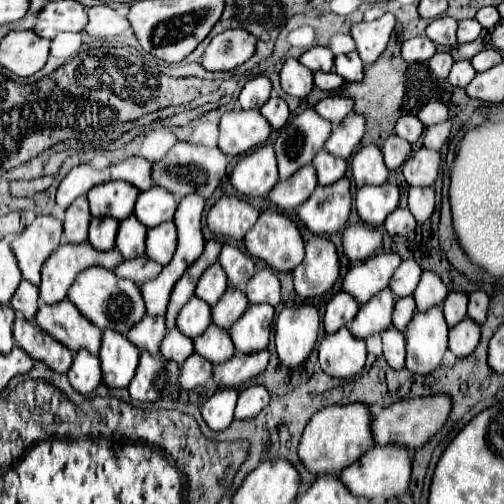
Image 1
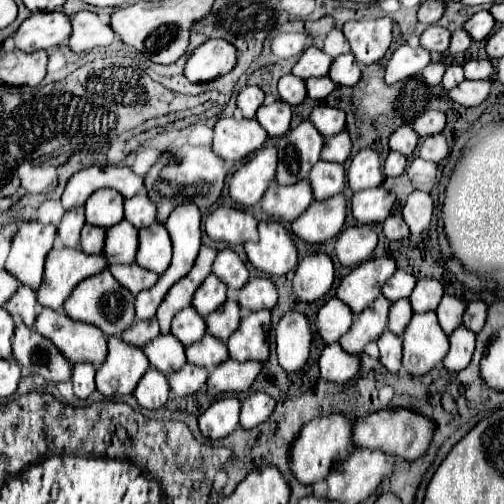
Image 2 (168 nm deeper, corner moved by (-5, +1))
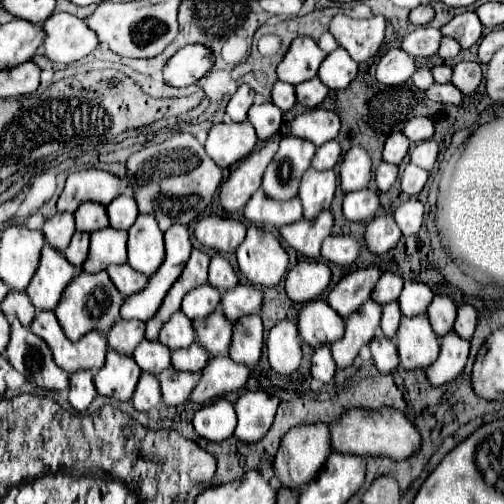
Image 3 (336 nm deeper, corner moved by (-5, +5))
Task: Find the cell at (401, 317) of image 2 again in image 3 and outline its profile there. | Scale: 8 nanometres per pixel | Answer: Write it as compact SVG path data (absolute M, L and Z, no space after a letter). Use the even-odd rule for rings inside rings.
M388 303L382 307L382 333L388 337L388 339L394 339L396 337L396 329L400 325L400 319L402 319L402 313L400 313L400 307L394 303Z

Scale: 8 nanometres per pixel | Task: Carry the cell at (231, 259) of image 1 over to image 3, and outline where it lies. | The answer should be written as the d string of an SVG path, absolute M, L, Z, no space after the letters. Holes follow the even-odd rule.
M222 255L212 257L210 271L208 271L208 283L212 287L216 287L218 291L228 291L238 285L238 277L236 277L232 265Z

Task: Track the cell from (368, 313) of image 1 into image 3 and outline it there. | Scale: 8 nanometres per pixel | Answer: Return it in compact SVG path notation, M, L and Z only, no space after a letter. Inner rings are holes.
M370 299L344 321L344 337L334 341L334 345L330 345L336 367L344 369L352 365L360 347L368 345L368 341L374 337L376 329L380 327L380 313L382 307Z

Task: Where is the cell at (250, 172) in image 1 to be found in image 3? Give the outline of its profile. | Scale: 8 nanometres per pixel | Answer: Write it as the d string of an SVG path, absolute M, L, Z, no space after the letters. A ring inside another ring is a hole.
M278 135L270 141L266 141L260 149L250 153L230 173L230 177L222 183L222 187L220 187L220 205L224 207L224 211L236 213L248 203L248 197L252 197L252 193L260 187L264 169L268 167L268 161L272 161L272 157L276 155L278 143L280 143Z

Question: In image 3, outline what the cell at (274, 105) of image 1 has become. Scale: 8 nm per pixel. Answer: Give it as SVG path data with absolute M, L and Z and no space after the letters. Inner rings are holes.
M262 103L262 105L252 105L248 111L248 121L252 123L256 135L260 141L266 141L272 137L282 121L280 109L274 109L272 103Z

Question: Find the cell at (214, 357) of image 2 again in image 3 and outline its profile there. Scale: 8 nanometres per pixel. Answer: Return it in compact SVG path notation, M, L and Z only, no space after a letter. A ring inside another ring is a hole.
M192 343L188 349L180 349L180 351L172 351L172 367L176 371L202 371L204 365L208 363L208 353L204 353L204 349L200 349L200 345Z

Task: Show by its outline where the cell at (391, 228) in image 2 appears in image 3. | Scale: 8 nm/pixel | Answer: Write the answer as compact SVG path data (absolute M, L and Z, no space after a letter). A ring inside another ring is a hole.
M380 215L374 217L364 231L364 243L366 249L374 255L384 255L396 247L402 233L394 221L392 215Z

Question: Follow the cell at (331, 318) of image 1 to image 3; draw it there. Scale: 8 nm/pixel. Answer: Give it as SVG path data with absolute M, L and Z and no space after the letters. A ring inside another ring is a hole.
M322 299L306 303L298 313L298 333L302 341L312 347L338 341L344 335L342 323L344 319L336 317L336 313L332 313L328 303Z

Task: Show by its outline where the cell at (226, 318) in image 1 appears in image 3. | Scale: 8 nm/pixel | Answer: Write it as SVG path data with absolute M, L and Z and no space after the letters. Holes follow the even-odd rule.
M216 309L212 315L194 321L196 341L212 355L228 355L230 337L232 337L232 323L224 321L224 315L220 309Z

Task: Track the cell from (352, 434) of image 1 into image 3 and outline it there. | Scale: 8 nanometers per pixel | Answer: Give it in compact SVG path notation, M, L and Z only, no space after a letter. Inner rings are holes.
M316 423L316 425L298 425L296 429L290 429L284 435L284 441L274 457L274 471L282 487L288 489L302 489L312 477L324 467L324 461L332 449L328 447L328 425Z

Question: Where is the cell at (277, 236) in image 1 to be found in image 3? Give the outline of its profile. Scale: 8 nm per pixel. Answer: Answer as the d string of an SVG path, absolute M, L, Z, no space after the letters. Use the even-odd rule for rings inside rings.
M250 225L246 239L236 249L236 261L240 273L252 285L274 287L286 273L288 253L272 233Z

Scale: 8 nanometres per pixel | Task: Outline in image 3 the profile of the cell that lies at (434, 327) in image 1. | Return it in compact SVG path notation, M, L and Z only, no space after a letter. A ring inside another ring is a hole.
M426 315L404 317L396 335L400 363L406 369L426 369L432 365L440 351L440 339L432 333Z

